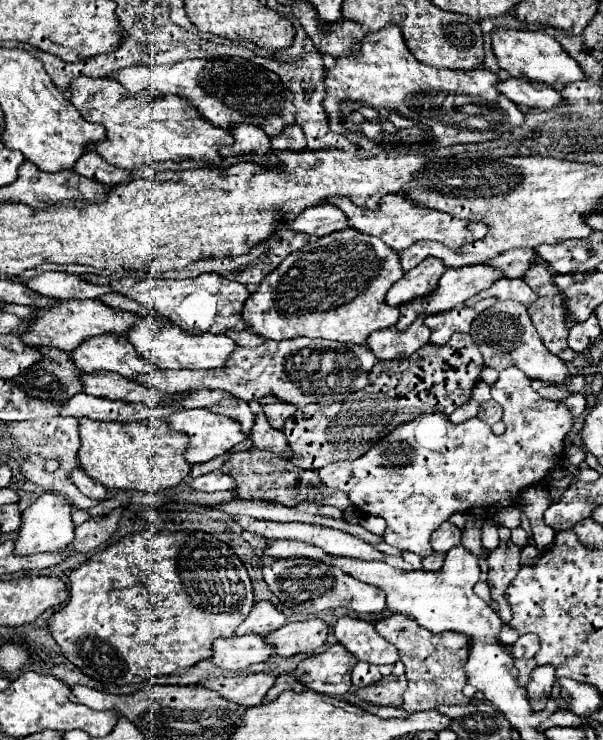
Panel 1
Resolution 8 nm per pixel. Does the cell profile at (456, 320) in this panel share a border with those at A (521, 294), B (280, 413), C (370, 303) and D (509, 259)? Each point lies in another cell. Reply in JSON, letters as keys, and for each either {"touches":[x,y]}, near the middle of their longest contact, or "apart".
{"A":{"touches":[479,300]},"B":"apart","C":"apart","D":"apart"}

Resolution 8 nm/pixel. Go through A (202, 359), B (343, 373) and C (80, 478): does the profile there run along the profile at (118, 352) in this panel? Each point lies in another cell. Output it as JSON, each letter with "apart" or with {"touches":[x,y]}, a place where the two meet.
{"A":{"touches":[139,353]},"B":{"touches":[143,373]},"C":"apart"}

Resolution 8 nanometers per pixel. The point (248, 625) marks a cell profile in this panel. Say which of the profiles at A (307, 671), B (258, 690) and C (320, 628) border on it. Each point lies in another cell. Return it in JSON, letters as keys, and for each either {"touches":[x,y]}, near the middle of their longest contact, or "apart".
{"A":"apart","B":"apart","C":{"touches":[276,629]}}

